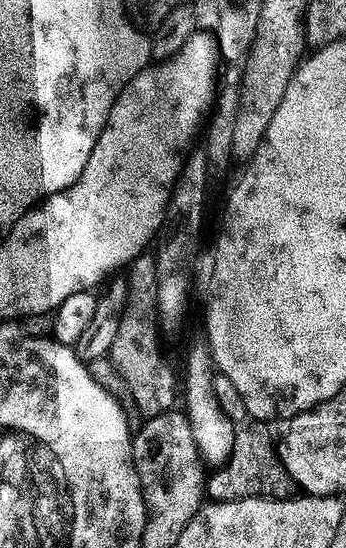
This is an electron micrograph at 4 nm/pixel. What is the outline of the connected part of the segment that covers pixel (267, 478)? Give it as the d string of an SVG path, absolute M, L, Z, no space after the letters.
M242 426L234 433L234 441L232 442L232 454L228 454L228 458L222 464L217 465L206 477L206 496L211 501L219 502L221 500L243 500L244 498L264 498L265 500L289 500L295 495L296 485L294 479L288 474L288 470L284 470L281 460L279 460L272 440L265 436L262 432L250 428L254 426Z

